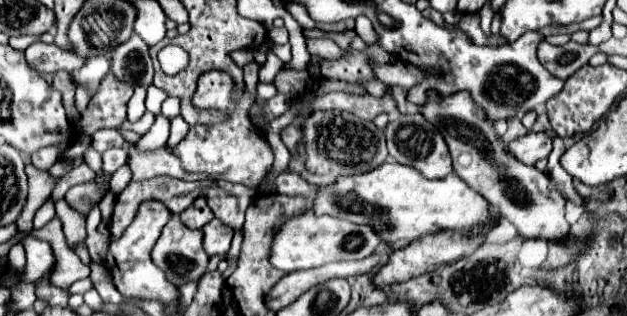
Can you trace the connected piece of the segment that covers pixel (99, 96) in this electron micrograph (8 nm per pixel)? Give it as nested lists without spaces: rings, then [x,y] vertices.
[[[112,71],[106,73],[92,95],[78,131],[94,135],[102,127],[120,127],[126,121],[126,103],[134,93],[134,85],[120,81]]]

